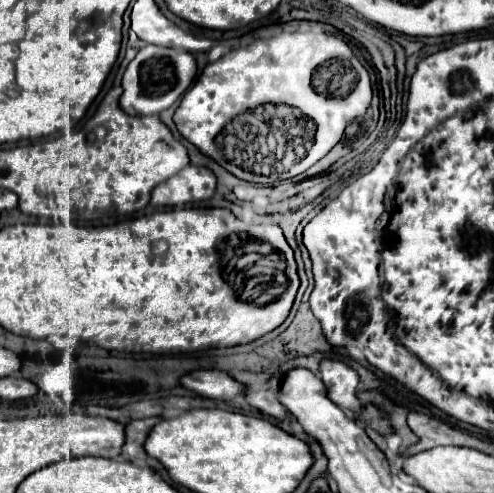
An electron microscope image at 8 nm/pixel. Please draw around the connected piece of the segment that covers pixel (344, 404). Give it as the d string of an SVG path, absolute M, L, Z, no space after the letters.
M321 360L319 372L321 372L323 384L327 386L329 398L349 416L355 416L355 412L361 408L355 394L355 388L359 382L357 372L339 360Z

